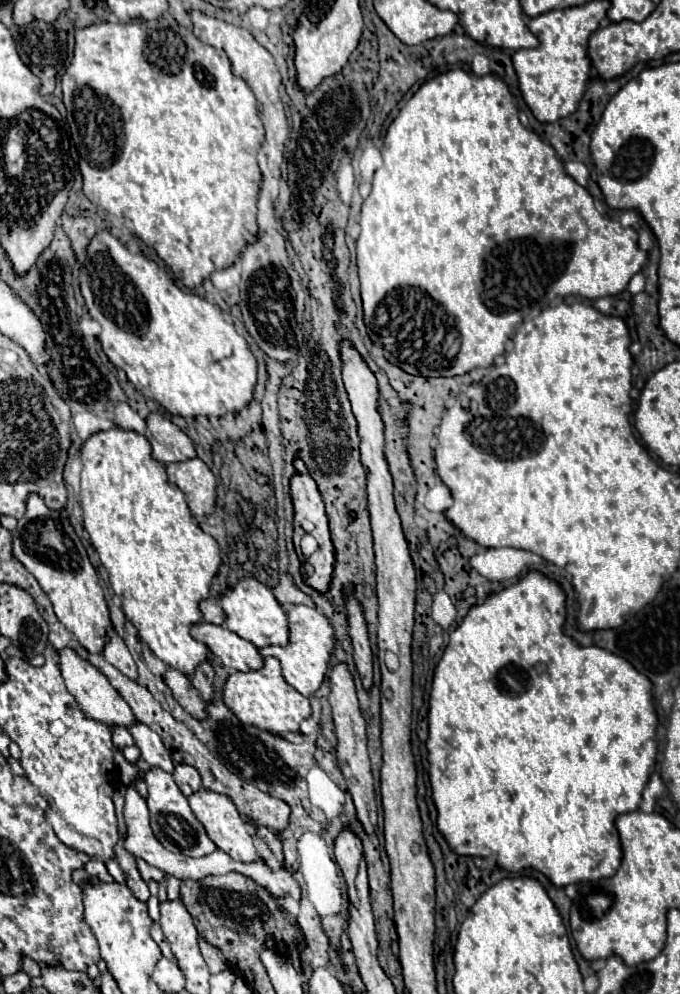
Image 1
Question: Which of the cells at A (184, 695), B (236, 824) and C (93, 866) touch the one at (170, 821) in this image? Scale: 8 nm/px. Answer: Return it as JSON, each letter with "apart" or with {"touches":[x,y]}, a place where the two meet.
{"A":"apart","B":{"touches":[200,822]},"C":"apart"}

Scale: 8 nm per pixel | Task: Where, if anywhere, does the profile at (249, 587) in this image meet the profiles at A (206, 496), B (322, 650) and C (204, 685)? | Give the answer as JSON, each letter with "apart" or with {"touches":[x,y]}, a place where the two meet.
{"A":"apart","B":{"touches":[289,634]},"C":"apart"}

